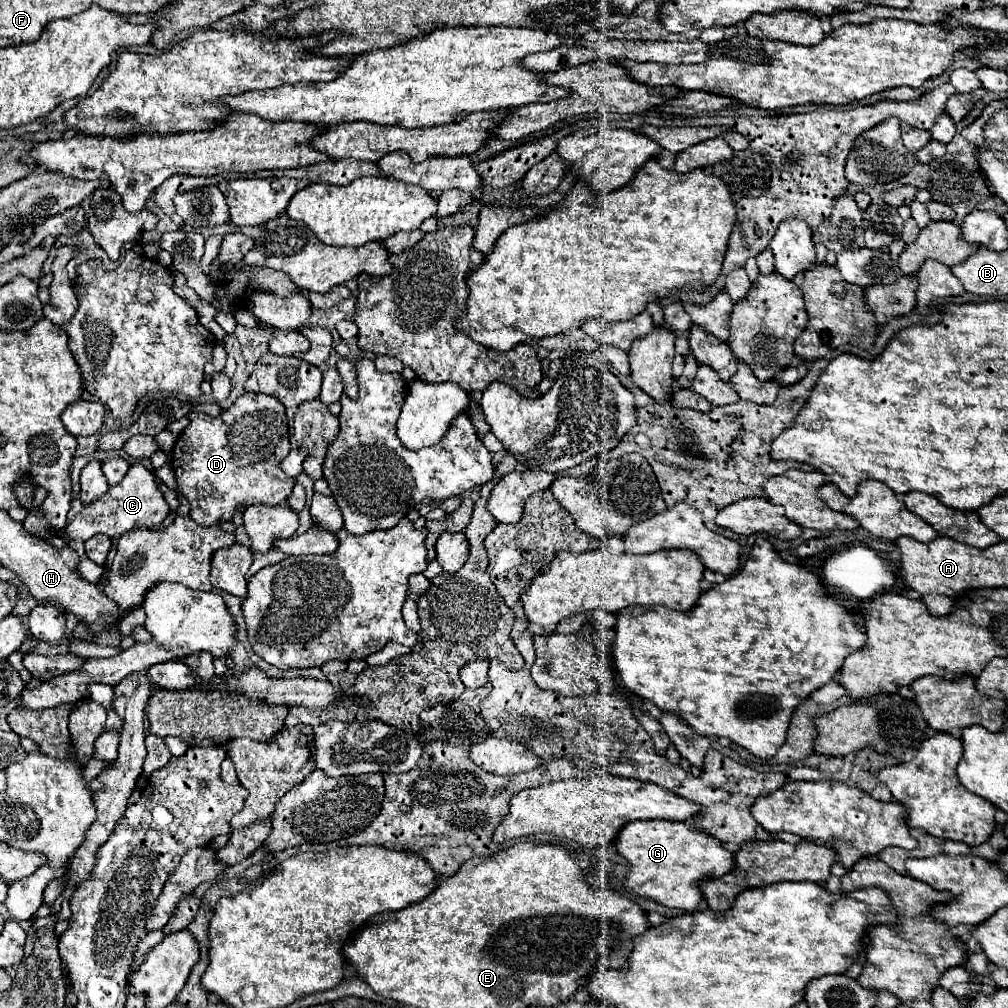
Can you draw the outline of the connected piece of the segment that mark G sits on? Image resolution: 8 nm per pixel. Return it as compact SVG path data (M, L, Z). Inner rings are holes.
M651 819L627 823L619 831L615 847L631 865L625 889L641 897L655 899L665 907L677 907L689 913L693 913L703 899L699 883L707 877L723 877L735 865L733 853L727 851L721 841L679 821Z

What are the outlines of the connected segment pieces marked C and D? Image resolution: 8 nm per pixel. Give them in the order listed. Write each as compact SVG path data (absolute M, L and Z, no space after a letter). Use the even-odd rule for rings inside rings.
M137 463L137 465L131 465L131 469L127 471L125 479L119 485L109 487L109 491L97 501L93 501L91 507L83 507L83 511L77 513L75 519L65 529L59 531L59 537L67 541L83 543L97 533L105 533L117 539L131 529L151 529L155 525L161 525L167 515L169 515L169 505L163 493L159 491L155 475L149 469L145 469L141 463Z
M243 393L219 417L209 417L197 411L187 417L189 425L177 437L171 451L171 467L177 479L175 491L189 501L189 515L197 525L209 527L221 521L231 521L237 509L245 509L247 505L281 505L289 497L295 479L285 475L281 469L281 461L291 449L283 403L261 393Z

